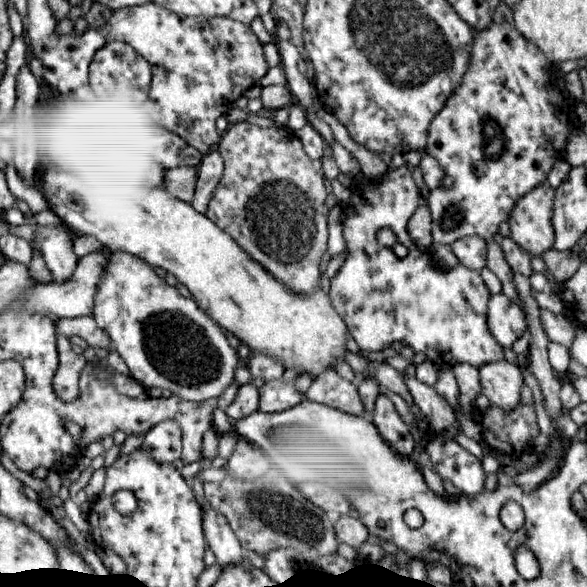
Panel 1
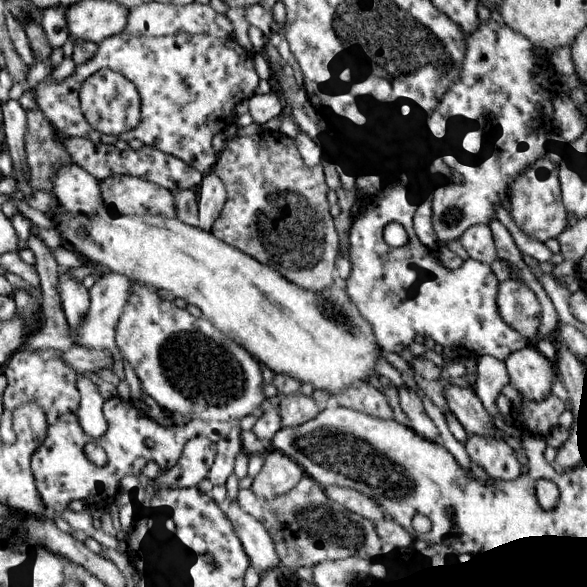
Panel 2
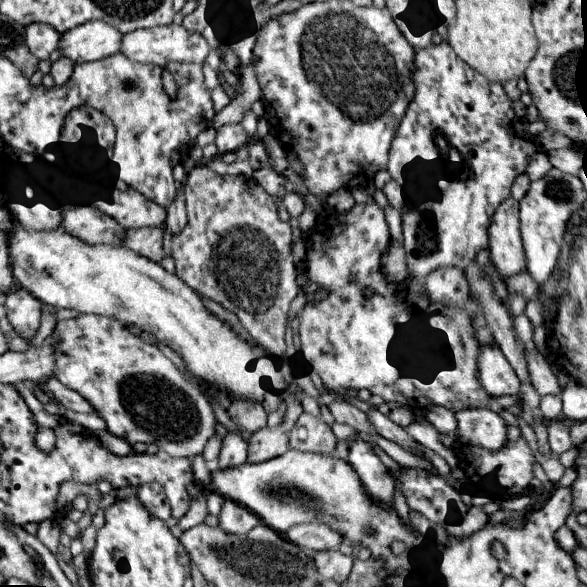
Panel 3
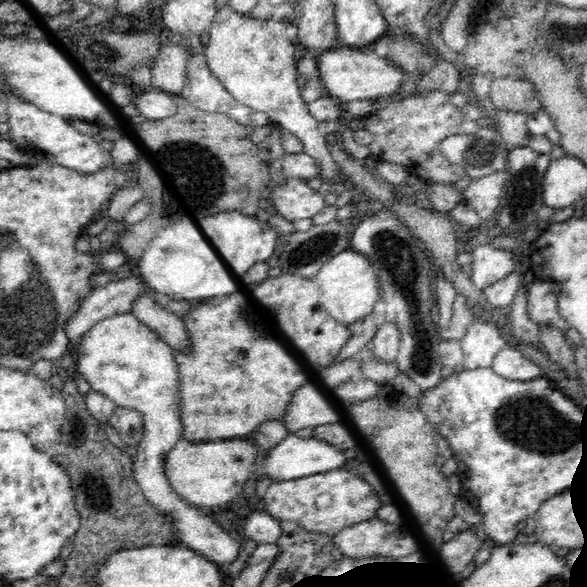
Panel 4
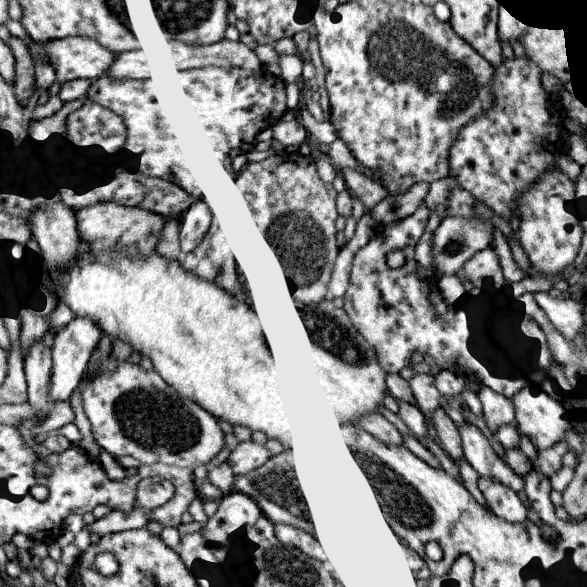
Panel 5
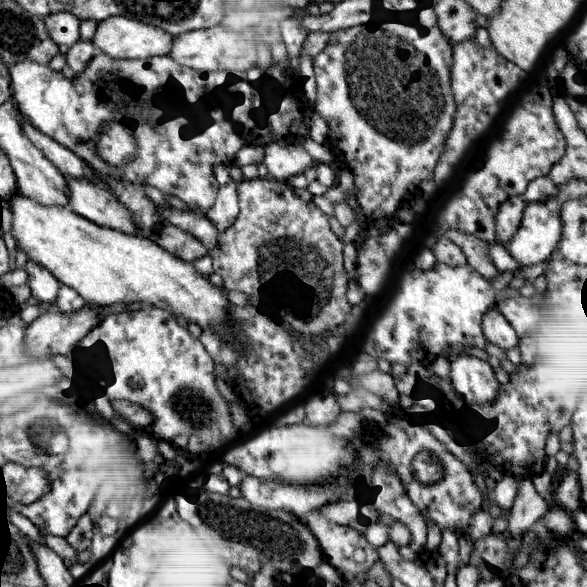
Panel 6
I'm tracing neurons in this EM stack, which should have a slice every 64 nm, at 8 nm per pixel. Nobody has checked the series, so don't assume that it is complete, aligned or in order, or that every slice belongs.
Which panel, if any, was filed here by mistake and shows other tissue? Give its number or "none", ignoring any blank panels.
4

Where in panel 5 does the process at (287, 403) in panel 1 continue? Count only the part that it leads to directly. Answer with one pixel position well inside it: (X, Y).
(250, 455)

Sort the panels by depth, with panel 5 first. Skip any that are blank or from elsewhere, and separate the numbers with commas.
5, 2, 1, 3, 6

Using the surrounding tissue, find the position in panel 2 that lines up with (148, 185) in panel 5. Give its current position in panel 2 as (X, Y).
(163, 161)

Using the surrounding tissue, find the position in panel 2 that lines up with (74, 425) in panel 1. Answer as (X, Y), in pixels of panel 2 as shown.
(103, 456)

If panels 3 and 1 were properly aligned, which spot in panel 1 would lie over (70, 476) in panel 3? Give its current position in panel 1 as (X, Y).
(84, 421)

